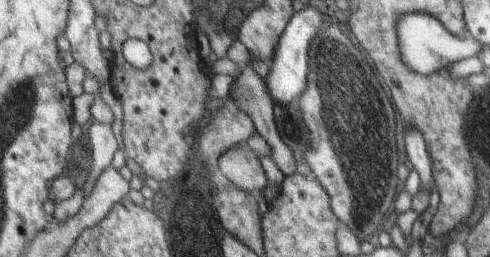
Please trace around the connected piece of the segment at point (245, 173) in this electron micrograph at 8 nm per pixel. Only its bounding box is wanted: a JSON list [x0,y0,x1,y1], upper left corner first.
[217,142,266,197]

